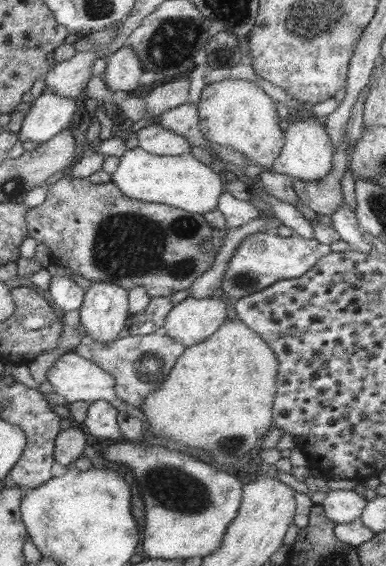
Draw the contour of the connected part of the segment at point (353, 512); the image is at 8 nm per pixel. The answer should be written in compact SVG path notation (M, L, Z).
M353 489L329 490L321 505L331 521L341 524L362 518L364 510L368 506L368 500L362 498Z

